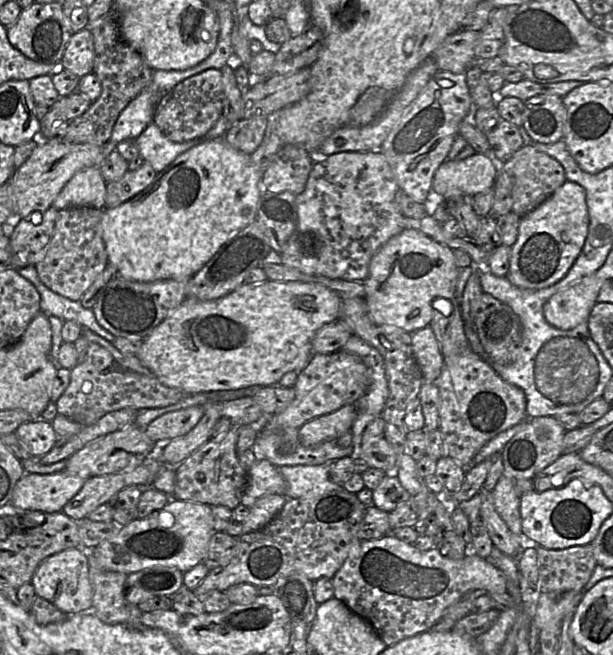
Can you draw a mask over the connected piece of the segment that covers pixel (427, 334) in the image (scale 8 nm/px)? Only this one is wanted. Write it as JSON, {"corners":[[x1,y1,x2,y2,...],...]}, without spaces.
{"corners":[[423,327,411,334,412,352,424,381,434,382,444,364,439,344,430,327]]}

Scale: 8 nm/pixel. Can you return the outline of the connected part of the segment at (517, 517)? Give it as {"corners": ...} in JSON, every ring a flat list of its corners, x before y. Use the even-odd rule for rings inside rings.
{"corners":[[502,475,491,492,495,510,508,529,522,539,520,497,515,491,514,480]]}

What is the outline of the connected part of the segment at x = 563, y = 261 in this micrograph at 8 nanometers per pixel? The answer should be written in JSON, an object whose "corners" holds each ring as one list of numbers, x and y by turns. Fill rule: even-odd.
{"corners":[[566,181,546,201,525,215,520,222,518,237,511,247,509,281,520,288,538,290,560,281,570,270,586,241,589,229,586,190,575,182]]}

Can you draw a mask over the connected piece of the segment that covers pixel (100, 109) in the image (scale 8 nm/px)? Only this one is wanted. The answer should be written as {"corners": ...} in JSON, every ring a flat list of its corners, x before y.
{"corners":[[111,8,100,16,90,30,94,44,93,74,101,83,100,96,80,116,71,120,64,141,71,144,104,146,109,142,113,126,124,108,152,82,154,70,142,55,121,37,118,14]]}

